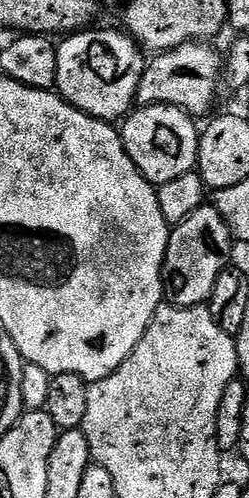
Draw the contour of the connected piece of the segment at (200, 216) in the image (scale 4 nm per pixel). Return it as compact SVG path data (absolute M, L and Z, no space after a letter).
M212 203L201 205L195 215L187 215L183 223L172 226L169 250L165 256L165 291L168 300L183 307L205 305L215 291L220 273L230 264L229 256L233 248L233 232Z

